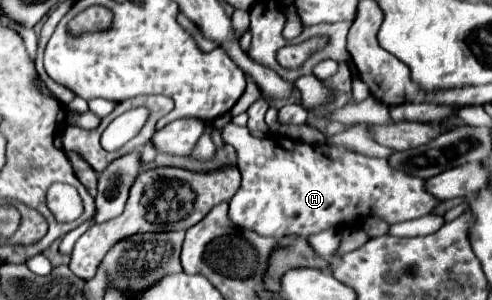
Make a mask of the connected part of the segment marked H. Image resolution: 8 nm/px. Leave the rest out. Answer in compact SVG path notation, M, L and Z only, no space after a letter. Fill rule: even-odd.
M232 122L220 128L220 134L222 140L236 150L241 174L240 188L230 200L228 218L234 226L254 230L262 236L282 238L296 234L308 238L372 214L388 224L396 224L426 216L438 204L438 200L424 190L422 178L402 174L380 158L366 158L330 144L304 144L286 136L260 140L250 136L248 128Z

